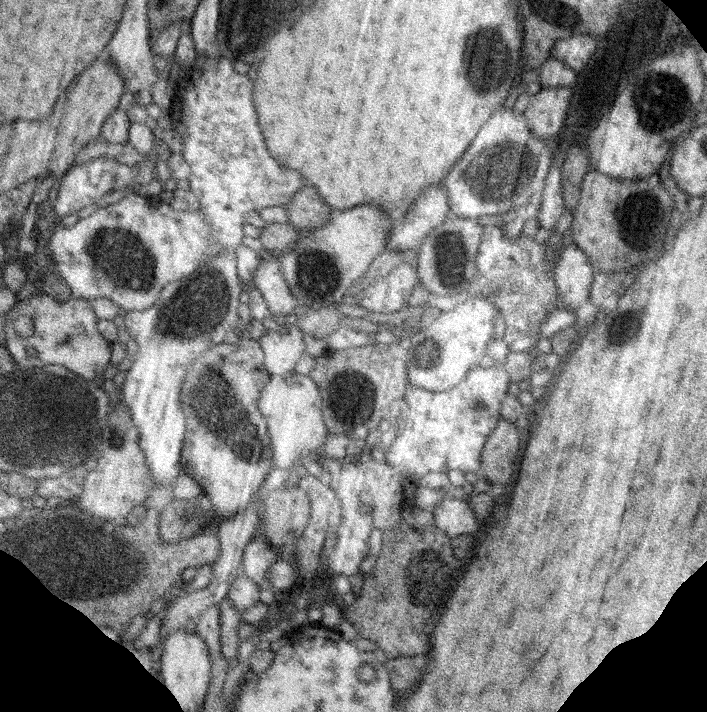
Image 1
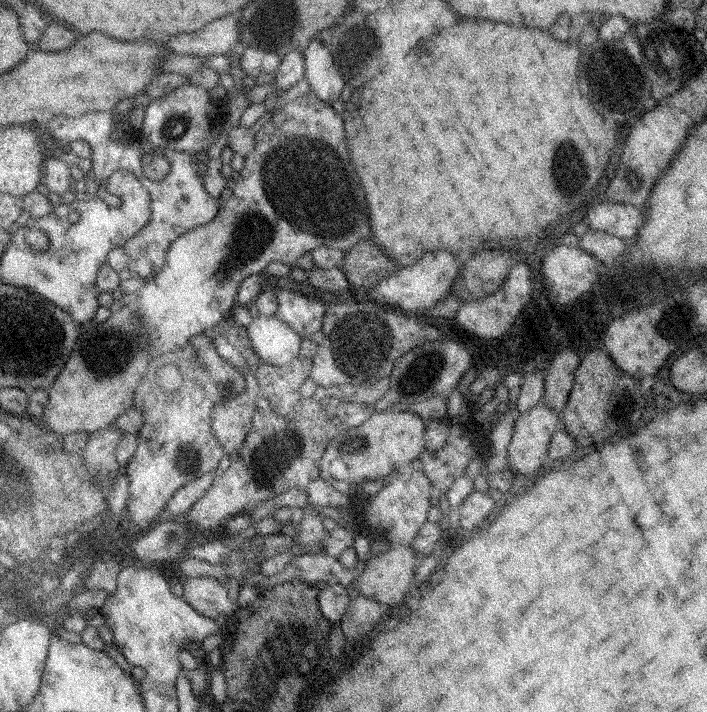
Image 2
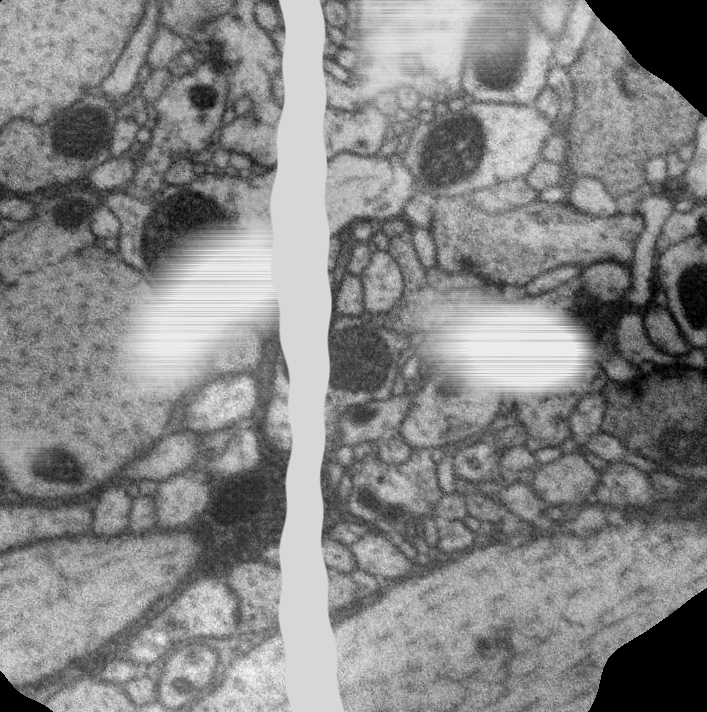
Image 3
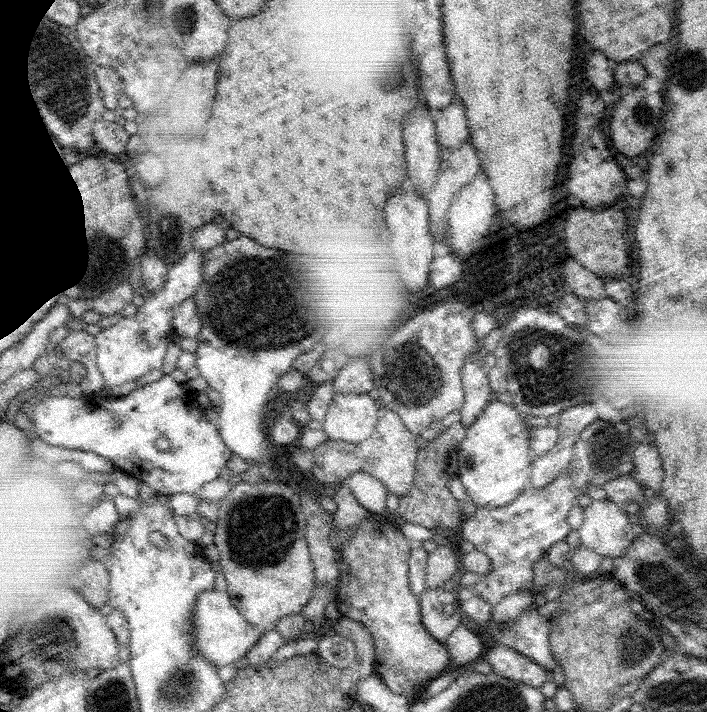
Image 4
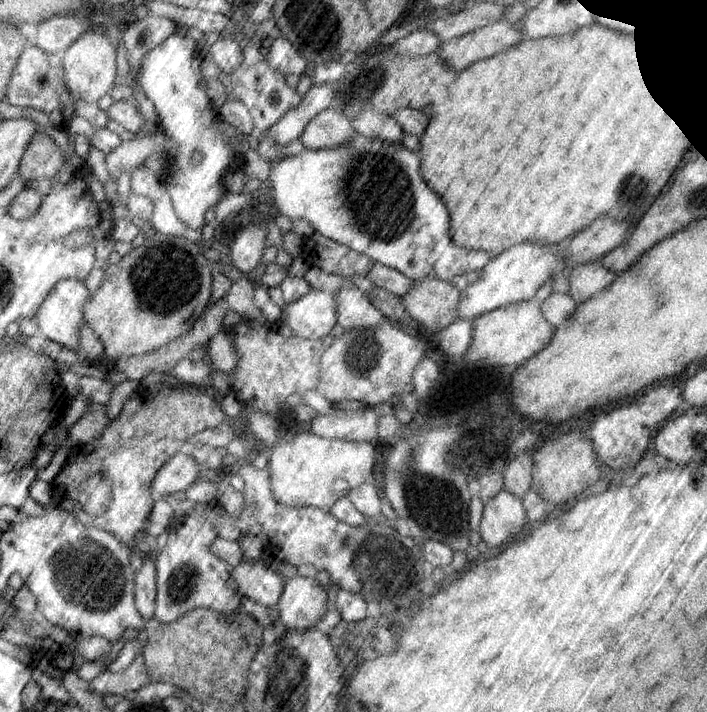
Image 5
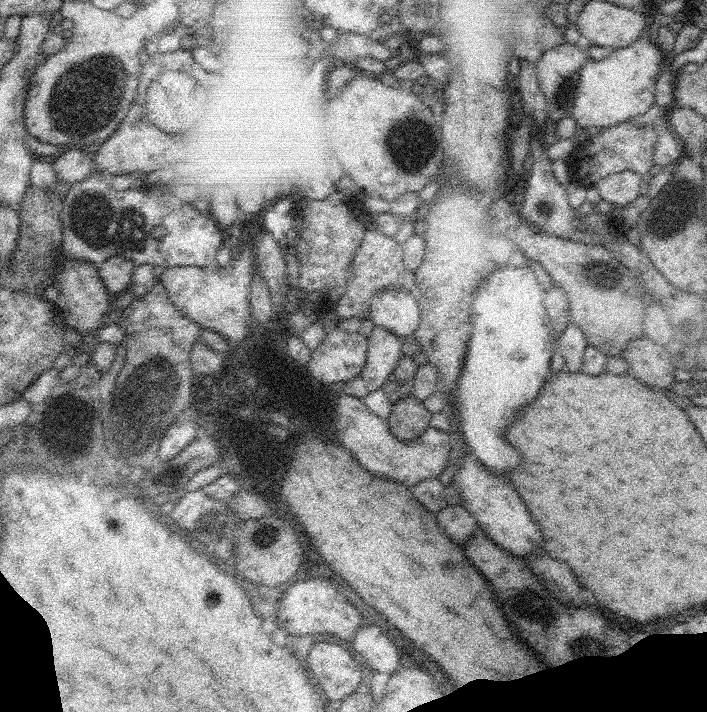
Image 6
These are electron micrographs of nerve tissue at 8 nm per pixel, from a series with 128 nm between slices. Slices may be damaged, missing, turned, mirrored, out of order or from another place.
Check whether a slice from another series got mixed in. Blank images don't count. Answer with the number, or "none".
none

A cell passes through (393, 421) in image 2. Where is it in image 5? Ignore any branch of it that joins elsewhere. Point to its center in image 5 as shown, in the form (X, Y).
(312, 471)

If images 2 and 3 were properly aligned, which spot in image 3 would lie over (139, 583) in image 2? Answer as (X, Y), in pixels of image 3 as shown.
(672, 264)

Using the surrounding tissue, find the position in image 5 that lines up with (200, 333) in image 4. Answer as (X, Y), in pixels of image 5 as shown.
(307, 145)

